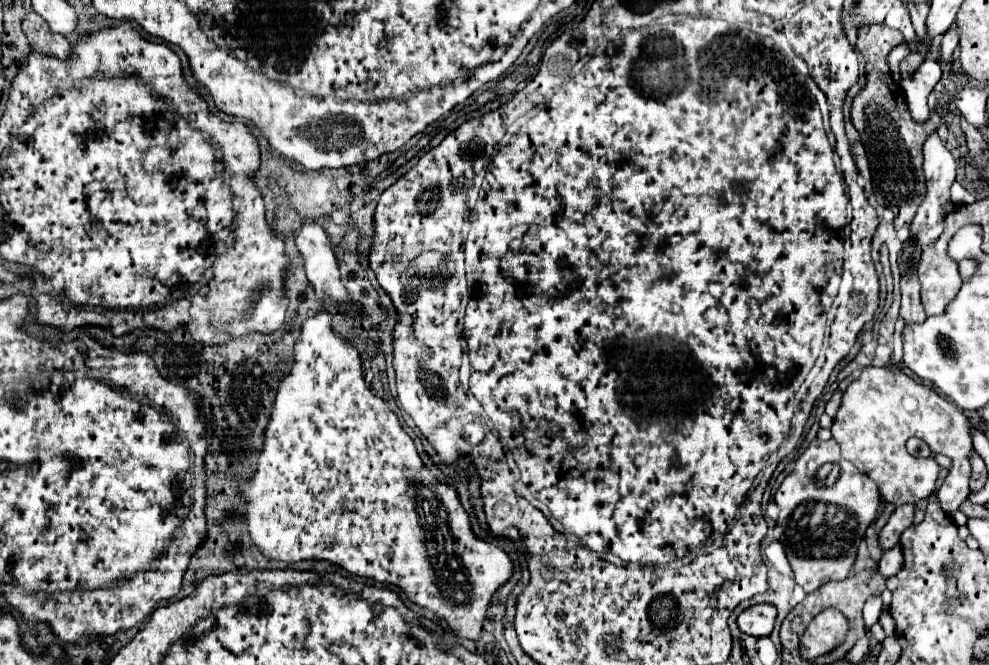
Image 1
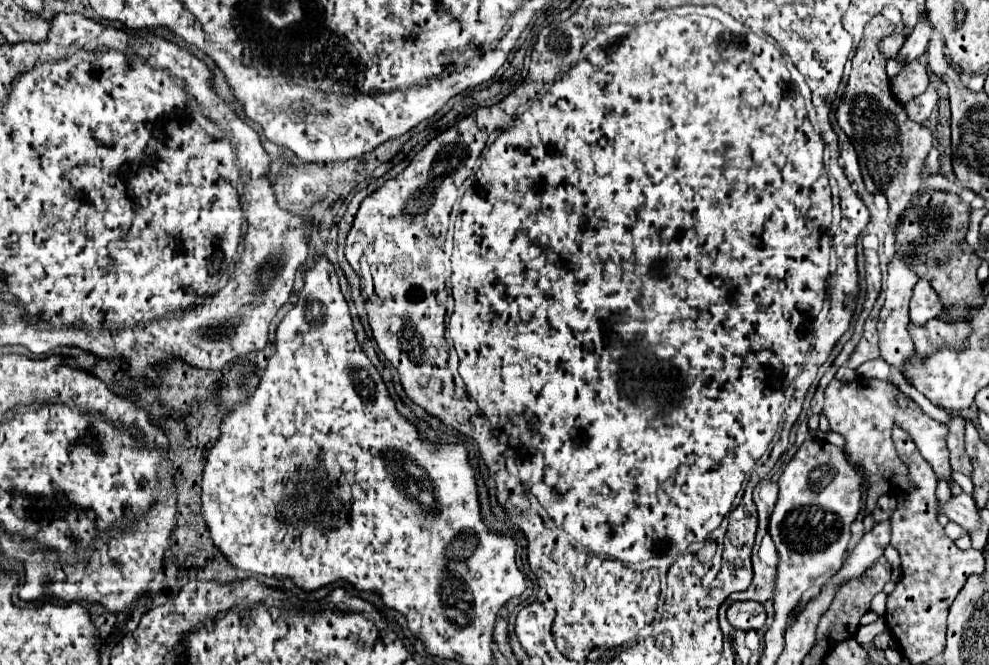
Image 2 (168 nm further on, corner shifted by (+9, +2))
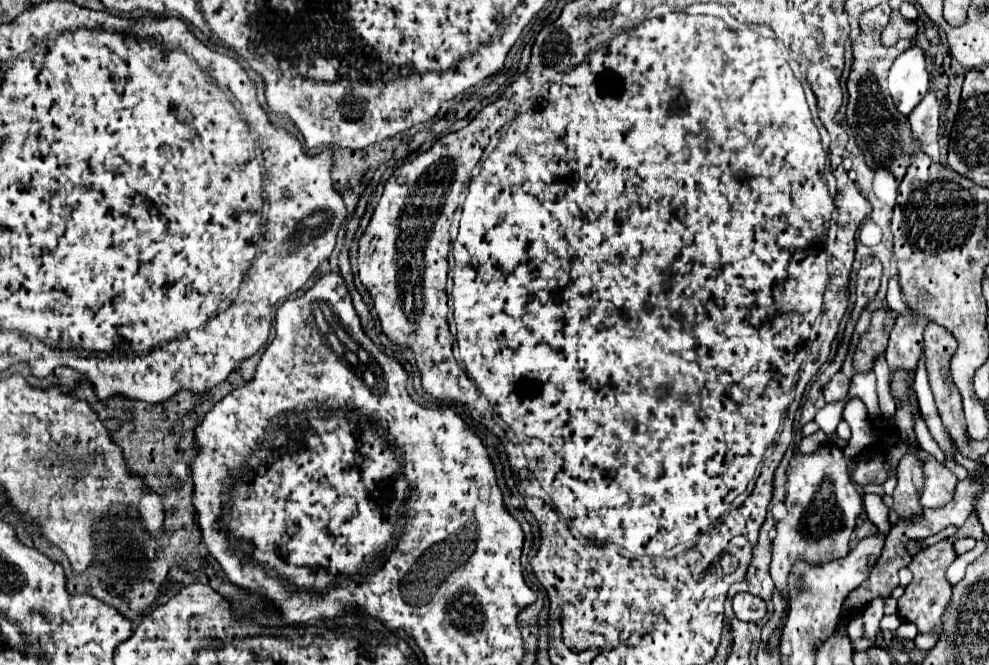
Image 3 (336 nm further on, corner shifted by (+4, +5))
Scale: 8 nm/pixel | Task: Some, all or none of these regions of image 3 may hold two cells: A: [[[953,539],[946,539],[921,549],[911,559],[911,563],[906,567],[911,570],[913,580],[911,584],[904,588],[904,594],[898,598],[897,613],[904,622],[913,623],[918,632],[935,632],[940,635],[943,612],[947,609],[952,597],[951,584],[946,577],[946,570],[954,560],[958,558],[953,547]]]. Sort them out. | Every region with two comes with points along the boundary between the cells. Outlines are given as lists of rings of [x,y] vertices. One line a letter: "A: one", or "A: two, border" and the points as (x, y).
A: one

